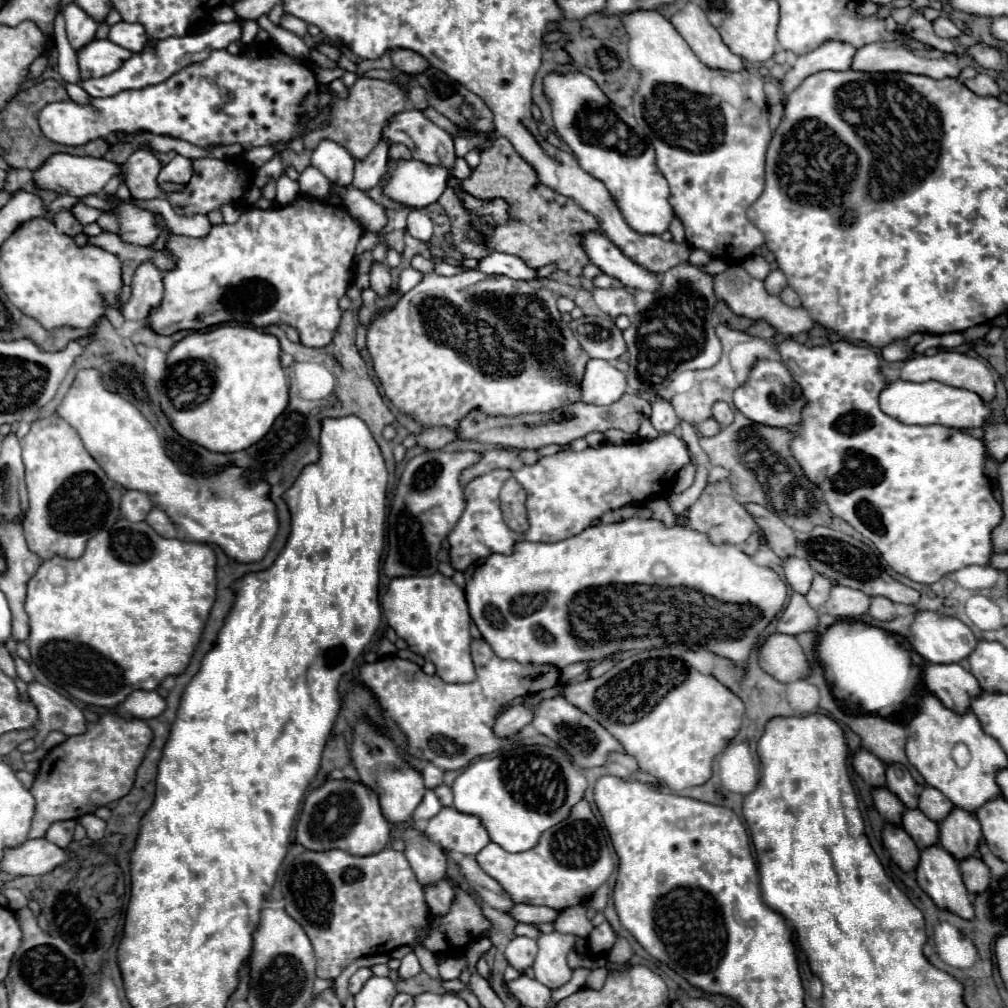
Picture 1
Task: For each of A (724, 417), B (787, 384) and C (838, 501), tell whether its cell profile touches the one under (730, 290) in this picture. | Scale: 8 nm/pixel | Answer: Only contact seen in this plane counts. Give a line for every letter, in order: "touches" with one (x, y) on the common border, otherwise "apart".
A: apart
B: apart
C: touches (789, 336)

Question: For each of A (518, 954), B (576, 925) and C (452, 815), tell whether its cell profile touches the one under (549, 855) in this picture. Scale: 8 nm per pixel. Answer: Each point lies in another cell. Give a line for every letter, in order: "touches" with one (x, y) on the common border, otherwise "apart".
A: apart
B: touches (572, 906)
C: touches (482, 848)

